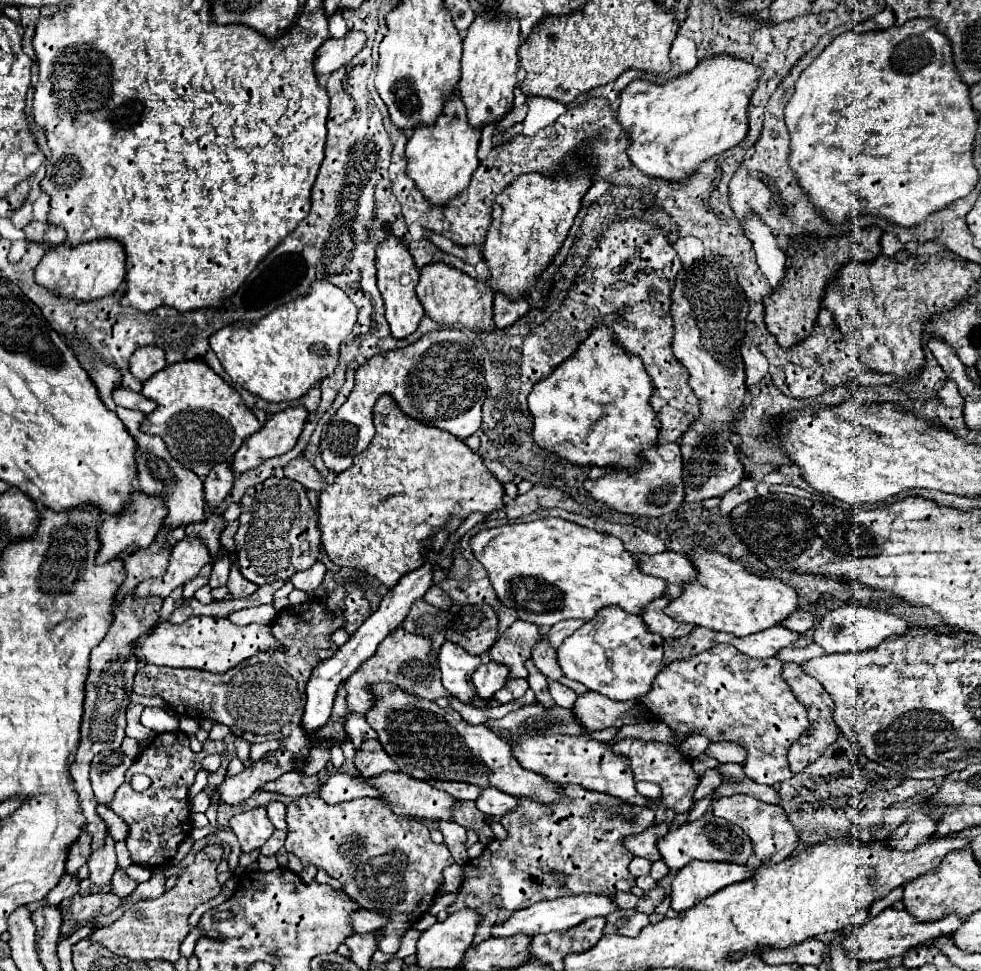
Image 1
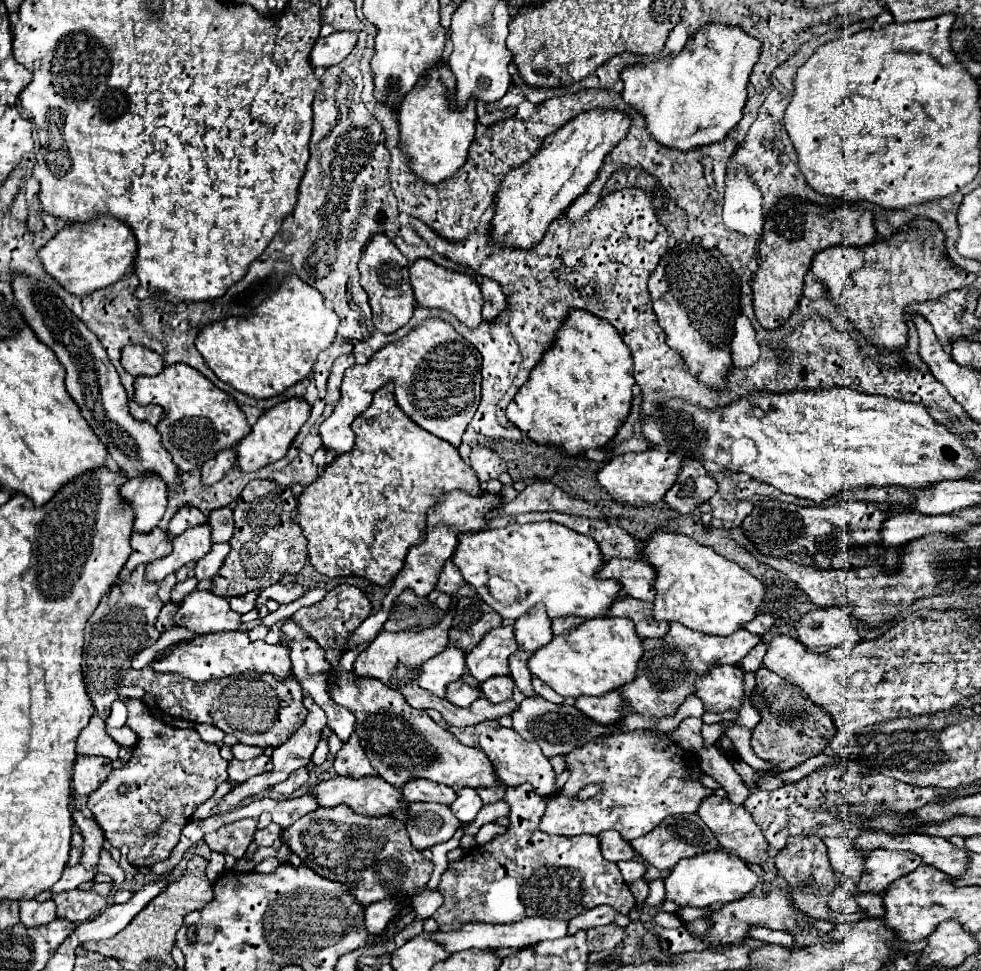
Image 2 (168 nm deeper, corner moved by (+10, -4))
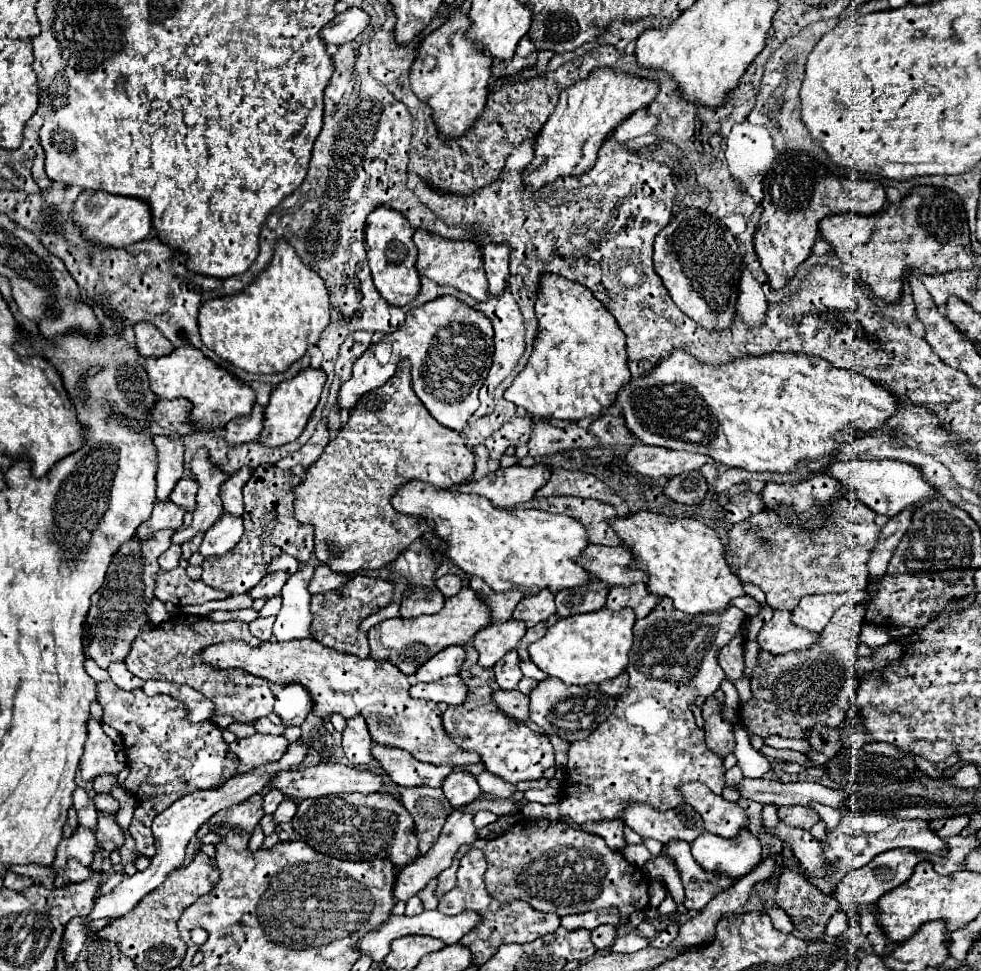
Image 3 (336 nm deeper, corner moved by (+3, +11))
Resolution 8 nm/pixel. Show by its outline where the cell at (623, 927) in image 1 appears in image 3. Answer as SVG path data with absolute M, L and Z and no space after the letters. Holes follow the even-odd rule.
M599 925L597 929L591 931L591 939L593 939L593 945L597 951L603 951L603 949L609 949L615 941L615 927L613 925Z

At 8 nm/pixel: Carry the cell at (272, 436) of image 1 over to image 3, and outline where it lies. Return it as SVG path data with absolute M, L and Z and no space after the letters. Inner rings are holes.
M307 367L301 373L297 373L295 377L287 379L287 381L281 381L273 389L269 405L265 409L265 427L263 427L263 433L259 437L259 443L265 445L265 447L279 447L279 445L295 441L303 433L313 409L317 407L321 389L325 385L325 379L327 379L327 375L325 375L323 369Z

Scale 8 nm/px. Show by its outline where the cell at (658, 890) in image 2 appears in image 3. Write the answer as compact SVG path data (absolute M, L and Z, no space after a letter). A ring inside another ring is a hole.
M651 881L651 887L649 887L649 897L651 897L649 903L651 903L651 907L657 909L661 905L661 901L665 899L665 895L667 895L665 887L661 883L657 883L657 881Z

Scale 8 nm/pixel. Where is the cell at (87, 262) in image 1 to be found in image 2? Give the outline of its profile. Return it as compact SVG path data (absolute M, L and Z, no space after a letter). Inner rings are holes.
M100 216L92 224L64 226L44 248L38 250L44 270L74 296L88 296L100 288L116 284L132 266L134 256L136 238L132 230L112 216Z

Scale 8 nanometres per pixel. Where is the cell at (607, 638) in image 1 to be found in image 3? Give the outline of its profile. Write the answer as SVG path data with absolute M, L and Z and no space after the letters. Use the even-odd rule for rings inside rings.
M601 609L583 615L571 615L559 619L551 629L535 643L529 645L529 659L549 677L561 679L565 685L589 685L603 683L617 677L629 663L629 649L633 645L633 609Z

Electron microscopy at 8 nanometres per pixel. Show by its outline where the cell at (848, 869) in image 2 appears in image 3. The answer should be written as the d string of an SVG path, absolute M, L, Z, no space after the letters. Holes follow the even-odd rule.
M813 803L811 805L817 813L819 813L819 817L827 823L827 827L835 827L837 825L837 821L841 819L841 813L837 811L837 809L833 809L833 807L825 807L825 805L819 805L819 803Z

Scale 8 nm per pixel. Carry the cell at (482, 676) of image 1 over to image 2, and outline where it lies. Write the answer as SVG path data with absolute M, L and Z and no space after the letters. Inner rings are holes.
M462 678L458 682L452 682L448 688L446 688L446 698L456 704L456 706L462 706L462 708L468 708L474 700L478 700L482 696L482 690L480 688L470 688L470 684L466 684Z

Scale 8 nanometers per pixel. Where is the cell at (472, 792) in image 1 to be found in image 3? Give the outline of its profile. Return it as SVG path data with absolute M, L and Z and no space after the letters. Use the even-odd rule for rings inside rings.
M377 743L373 745L373 759L381 763L381 769L391 777L395 785L403 787L441 787L443 779L453 771L451 765L421 763L401 749L383 747Z

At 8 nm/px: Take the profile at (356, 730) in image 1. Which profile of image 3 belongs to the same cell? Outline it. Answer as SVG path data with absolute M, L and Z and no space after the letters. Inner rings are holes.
M307 565L293 575L289 575L289 581L283 587L283 607L279 609L273 625L273 635L278 641L293 639L313 638L309 635L311 627L311 611L309 611L309 581L313 579L313 565Z

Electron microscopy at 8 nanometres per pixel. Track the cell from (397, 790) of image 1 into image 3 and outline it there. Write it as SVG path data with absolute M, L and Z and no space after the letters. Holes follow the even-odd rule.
M319 763L315 767L307 767L307 769L299 769L299 771L283 771L279 773L273 783L269 783L271 787L277 787L277 791L281 791L285 797L291 797L295 801L303 801L303 799L317 799L317 797L325 797L325 795L343 795L343 793L375 793L381 791L381 775L375 775L371 771L359 771L351 765L341 765L341 763Z

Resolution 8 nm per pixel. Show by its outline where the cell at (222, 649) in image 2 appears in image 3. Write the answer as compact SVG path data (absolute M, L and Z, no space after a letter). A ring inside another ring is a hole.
M295 639L287 643L263 641L253 649L243 641L225 641L207 647L201 653L205 663L217 669L237 667L251 675L263 677L273 683L299 683L313 699L315 717L331 717L333 713L345 719L361 715L369 727L371 739L381 745L409 751L417 761L433 765L469 765L479 763L479 755L457 747L441 727L441 711L437 703L409 697L409 679L389 661L359 659L349 653L337 653L315 639Z

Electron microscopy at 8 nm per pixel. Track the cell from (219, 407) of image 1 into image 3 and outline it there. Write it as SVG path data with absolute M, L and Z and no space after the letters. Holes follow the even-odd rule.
M177 347L165 357L147 357L145 369L151 381L151 391L159 399L179 399L185 397L193 403L191 419L199 431L217 431L225 427L231 419L247 415L255 403L255 391L237 381L229 371L215 365L195 347Z

